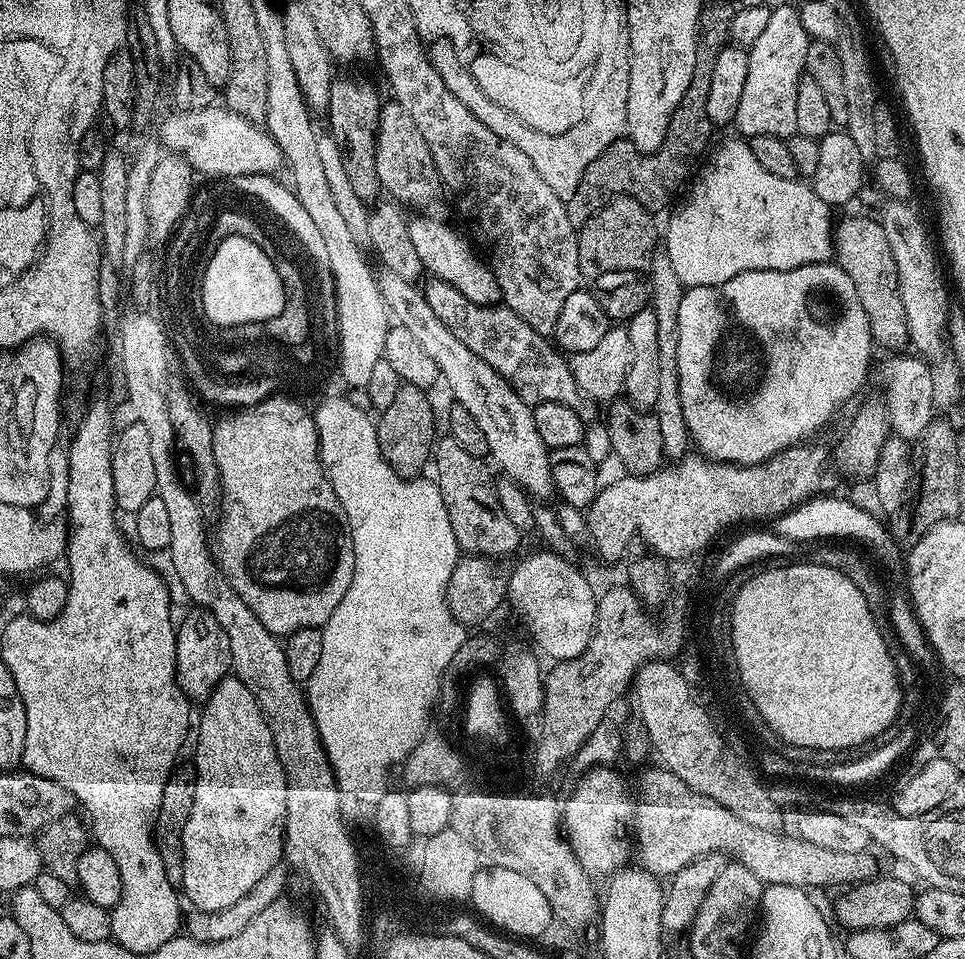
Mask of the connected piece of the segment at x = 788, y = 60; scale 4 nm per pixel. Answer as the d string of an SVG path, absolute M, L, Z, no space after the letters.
M788 4L775 5L770 14L770 23L764 33L748 48L750 74L742 89L742 102L738 102L738 114L734 121L739 135L744 138L770 134L789 137L797 135L795 102L798 86L805 75L804 63L810 38L802 26L802 18L795 7Z

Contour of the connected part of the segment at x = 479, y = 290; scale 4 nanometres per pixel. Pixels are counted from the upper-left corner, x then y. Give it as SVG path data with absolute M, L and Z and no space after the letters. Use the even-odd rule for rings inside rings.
M416 214L409 219L408 237L414 242L414 250L418 252L423 271L437 280L445 280L455 290L464 294L470 302L480 305L499 305L502 297L500 287L494 278L491 267L479 255L472 253L473 245L463 240L454 229L440 220L428 216L432 214ZM424 215L424 216L420 216ZM480 260L481 261L480 261Z

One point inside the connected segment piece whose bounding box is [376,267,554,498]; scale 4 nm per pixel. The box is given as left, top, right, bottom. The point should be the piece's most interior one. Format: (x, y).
(506, 420)

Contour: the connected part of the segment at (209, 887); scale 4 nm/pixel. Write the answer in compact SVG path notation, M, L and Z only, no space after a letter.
M229 674L224 679L218 682L216 689L208 695L208 699L203 701L202 708L204 713L200 716L200 729L195 729L194 740L196 736L196 760L194 759L194 767L196 769L196 789L194 790L194 806L190 810L190 818L186 818L186 826L182 830L182 850L184 851L184 873L182 874L182 896L185 901L188 900L192 903L191 907L197 912L213 912L214 910L226 910L226 906L234 906L234 902L238 902L238 898L242 898L242 894L247 894L254 886L254 882L260 881L265 874L271 870L276 864L281 863L283 852L286 852L286 841L284 838L284 819L286 818L286 786L288 785L288 779L284 773L284 767L282 762L278 758L276 753L276 747L274 746L274 738L272 737L272 727L269 726L267 718L264 716L264 711L260 708L259 702L256 700L256 696L251 690L247 688L241 680L234 674Z

